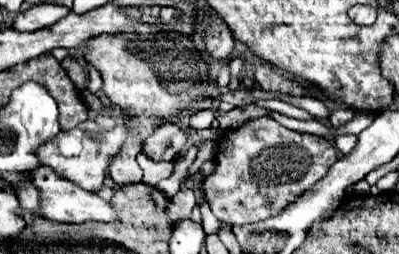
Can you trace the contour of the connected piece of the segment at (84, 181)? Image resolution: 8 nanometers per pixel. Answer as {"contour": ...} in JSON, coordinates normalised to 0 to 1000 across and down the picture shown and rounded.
{"contour":[[[216,472],[195,504],[180,504],[180,512],[150,512],[145,535],[135,535],[135,551],[125,551],[125,559],[105,567],[105,583],[95,583],[100,646],[135,661],[135,677],[145,677],[145,693],[165,693],[165,709],[175,709],[180,724],[195,724],[211,748],[241,756],[256,740],[266,661],[276,654],[281,622],[306,583],[306,520],[316,520],[311,496],[291,496],[286,512],[261,520],[231,472]]]}

